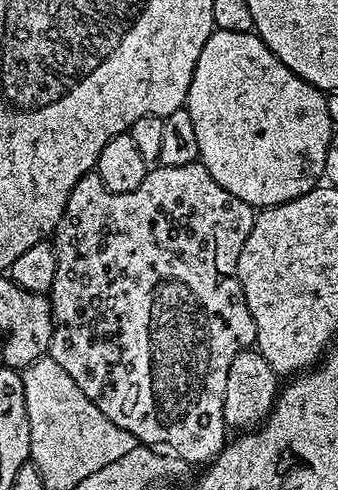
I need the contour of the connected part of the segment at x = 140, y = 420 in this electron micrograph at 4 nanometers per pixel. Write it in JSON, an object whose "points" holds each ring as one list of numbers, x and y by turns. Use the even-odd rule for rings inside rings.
{"points":[[201,162,182,166,154,166,136,190,113,192,102,185,97,174,80,178,66,203,64,214,52,233,56,254,56,278,48,299,54,310,54,333,48,355,72,377,72,382,84,390,86,397,116,426,128,430,143,445,161,446,178,450,187,465,209,465,228,443,228,429,224,422,224,385,228,383,228,366,236,354,247,351,256,341,256,322,246,305,242,284,238,280,240,250,254,225,256,212,236,194,228,194,208,174]]}

